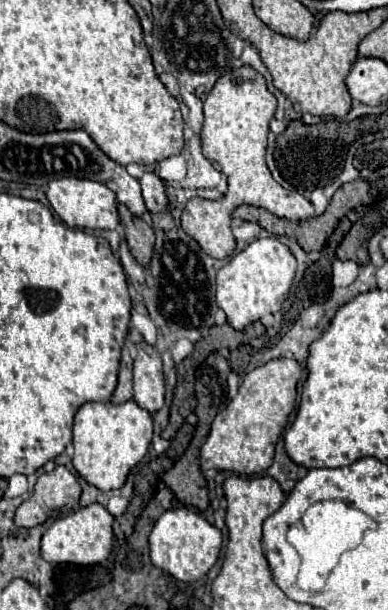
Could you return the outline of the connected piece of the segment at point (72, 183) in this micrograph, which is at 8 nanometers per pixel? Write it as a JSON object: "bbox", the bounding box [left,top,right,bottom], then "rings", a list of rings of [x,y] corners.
{"bbox":[46,179,118,229],"rings":[[[54,179],[48,185],[46,197],[58,217],[72,229],[116,229],[118,213],[116,213],[116,195],[102,183],[90,179]]]}

